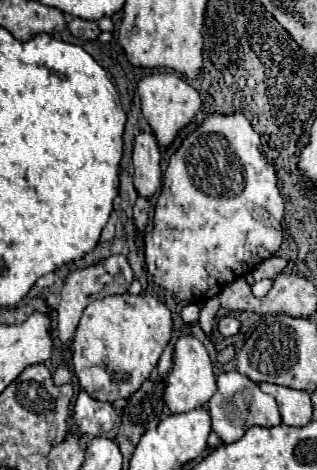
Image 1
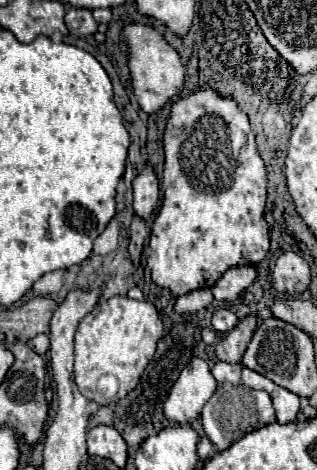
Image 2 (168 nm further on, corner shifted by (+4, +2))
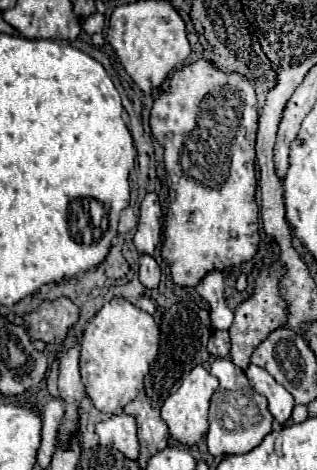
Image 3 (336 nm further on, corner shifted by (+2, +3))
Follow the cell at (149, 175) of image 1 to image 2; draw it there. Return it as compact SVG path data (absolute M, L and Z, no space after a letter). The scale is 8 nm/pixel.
M146 166L144 172L134 178L132 188L134 188L134 214L142 220L148 220L160 198L156 174Z

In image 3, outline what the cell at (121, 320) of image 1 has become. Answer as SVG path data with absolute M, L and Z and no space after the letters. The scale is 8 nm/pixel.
M122 297L108 301L92 317L82 333L80 373L86 395L92 399L96 409L112 415L116 411L122 411L122 407L138 395L144 377L150 371L150 363L156 359L158 339L160 329L154 317Z

